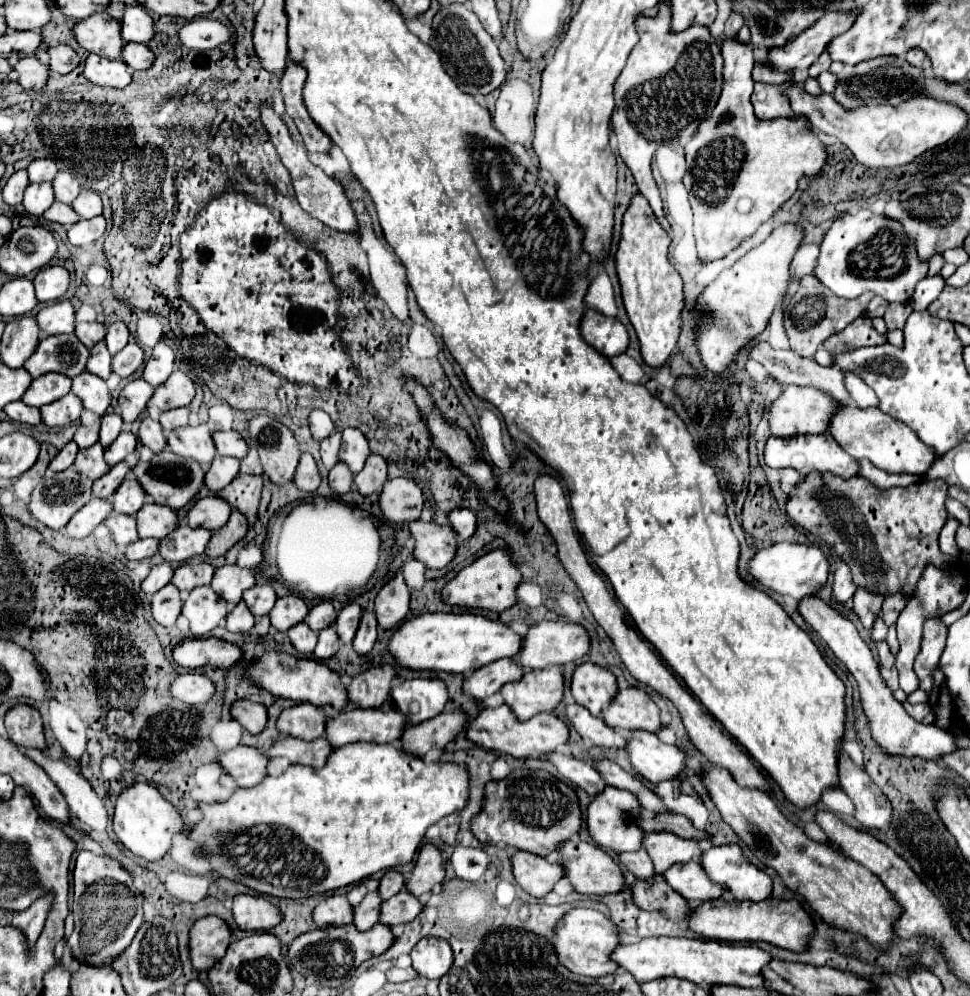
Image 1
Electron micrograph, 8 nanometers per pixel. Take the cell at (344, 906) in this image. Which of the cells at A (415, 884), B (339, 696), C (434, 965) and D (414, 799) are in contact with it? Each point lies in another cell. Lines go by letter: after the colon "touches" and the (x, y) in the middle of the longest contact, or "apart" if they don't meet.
A: apart
B: apart
C: apart
D: touches (328, 893)

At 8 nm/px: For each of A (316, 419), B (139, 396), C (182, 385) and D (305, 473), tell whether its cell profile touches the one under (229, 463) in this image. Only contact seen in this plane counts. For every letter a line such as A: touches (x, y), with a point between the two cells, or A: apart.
A: apart
B: apart
C: apart
D: apart

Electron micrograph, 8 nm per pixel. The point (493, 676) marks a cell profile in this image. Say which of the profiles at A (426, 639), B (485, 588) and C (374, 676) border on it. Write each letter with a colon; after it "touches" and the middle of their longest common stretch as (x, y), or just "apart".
A: touches (490, 663)
B: apart
C: apart

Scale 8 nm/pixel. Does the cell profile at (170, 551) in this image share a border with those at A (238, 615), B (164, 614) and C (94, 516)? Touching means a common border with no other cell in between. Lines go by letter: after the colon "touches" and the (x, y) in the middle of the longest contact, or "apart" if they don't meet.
A: apart
B: apart
C: apart

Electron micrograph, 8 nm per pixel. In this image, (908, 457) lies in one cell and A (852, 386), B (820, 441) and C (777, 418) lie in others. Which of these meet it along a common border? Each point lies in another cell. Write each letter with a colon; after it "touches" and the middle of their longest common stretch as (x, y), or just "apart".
A: touches (863, 408)
B: touches (842, 447)
C: touches (832, 417)

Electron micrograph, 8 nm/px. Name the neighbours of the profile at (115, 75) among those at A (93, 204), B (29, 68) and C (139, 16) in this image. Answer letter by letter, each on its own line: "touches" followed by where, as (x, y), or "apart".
A: apart
B: apart
C: apart

